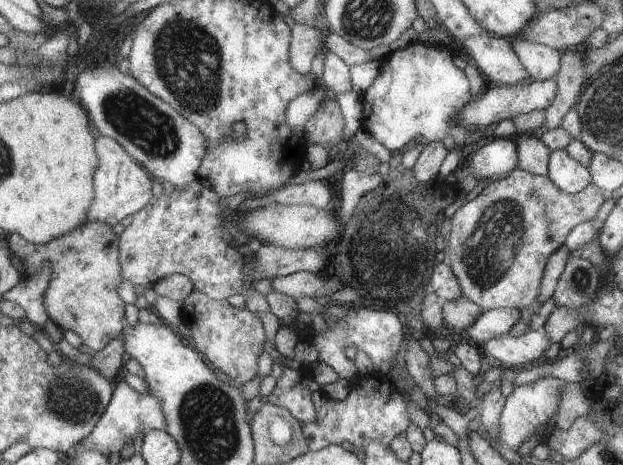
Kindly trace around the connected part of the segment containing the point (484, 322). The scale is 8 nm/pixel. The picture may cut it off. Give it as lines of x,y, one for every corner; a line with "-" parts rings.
495,308
484,310
481,315
469,326
465,333
475,343
483,344
504,333
511,332
512,327
521,319
520,310

